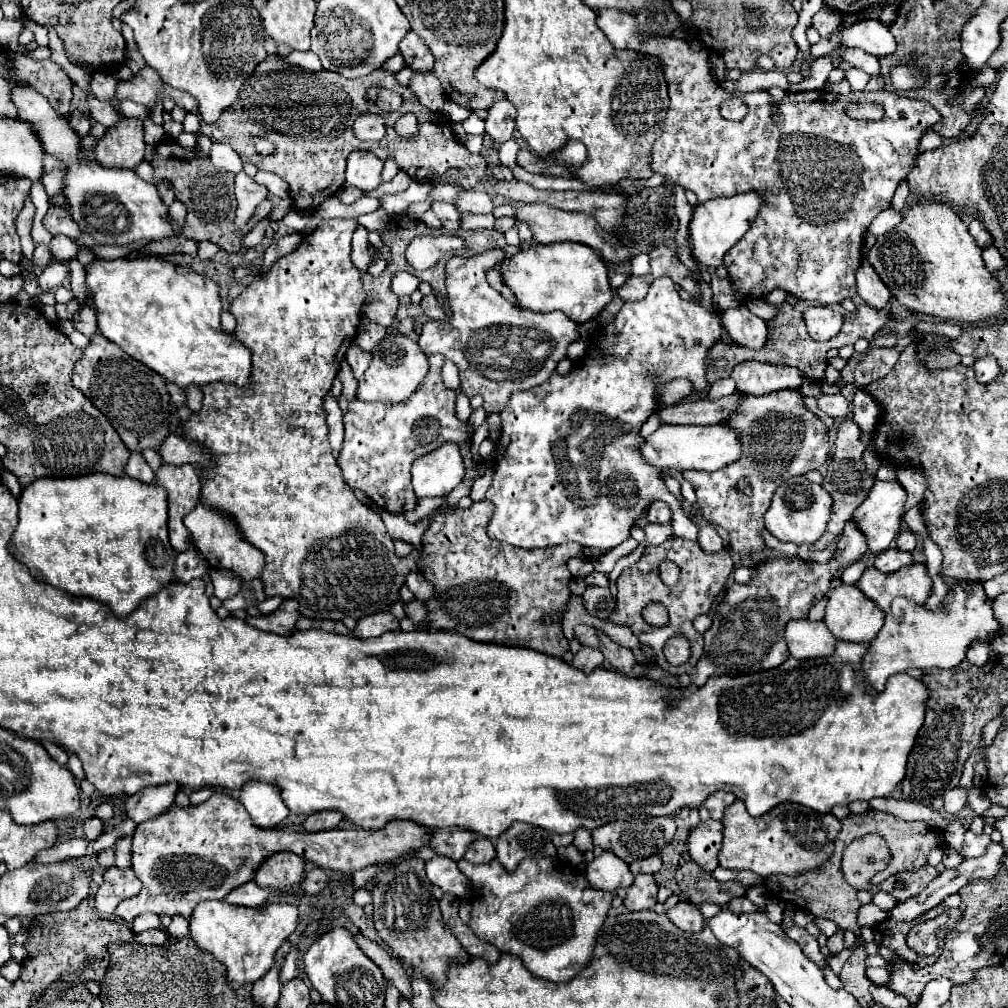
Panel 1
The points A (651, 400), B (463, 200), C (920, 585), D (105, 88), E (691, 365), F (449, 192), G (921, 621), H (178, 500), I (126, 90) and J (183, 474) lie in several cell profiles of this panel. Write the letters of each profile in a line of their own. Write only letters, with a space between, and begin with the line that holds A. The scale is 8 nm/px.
A E
B
C
D
F
G
H J
I

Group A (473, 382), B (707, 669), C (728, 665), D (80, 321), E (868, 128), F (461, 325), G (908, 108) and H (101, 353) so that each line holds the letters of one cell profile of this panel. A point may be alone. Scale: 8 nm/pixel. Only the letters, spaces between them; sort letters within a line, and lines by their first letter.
A F
B C
D
E G
H

